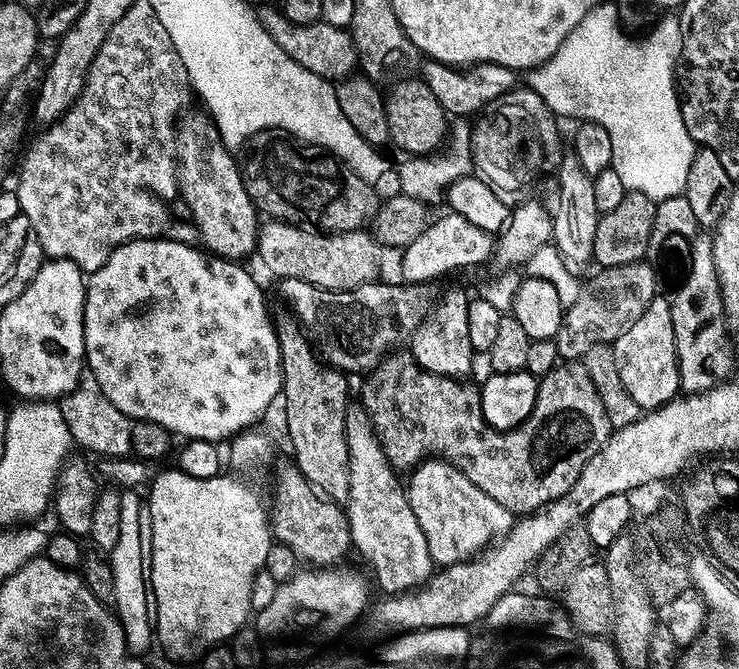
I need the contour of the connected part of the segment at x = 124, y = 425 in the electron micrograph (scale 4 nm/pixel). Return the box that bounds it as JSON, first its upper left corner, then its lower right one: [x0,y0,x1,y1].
[59,371,133,458]

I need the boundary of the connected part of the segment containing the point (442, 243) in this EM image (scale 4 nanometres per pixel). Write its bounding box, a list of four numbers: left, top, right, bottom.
[399,210,494,286]

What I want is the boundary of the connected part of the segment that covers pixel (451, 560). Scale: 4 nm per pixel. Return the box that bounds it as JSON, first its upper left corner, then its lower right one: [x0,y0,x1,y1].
[406,458,513,566]

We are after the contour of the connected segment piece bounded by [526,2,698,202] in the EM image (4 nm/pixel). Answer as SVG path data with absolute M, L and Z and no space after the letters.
M601 2L597 8L590 10L590 14L586 14L586 18L582 18L582 22L578 22L578 26L574 26L574 30L562 42L562 46L558 46L556 53L545 64L540 64L537 68L533 68L527 73L528 80L526 80L527 87L533 88L543 98L544 108L547 111L557 112L560 116L573 116L576 122L602 125L606 130L606 134L610 136L610 146L612 147L611 167L618 174L618 178L622 178L625 189L629 192L637 191L638 194L644 194L646 198L653 202L659 202L683 193L686 186L686 174L690 174L690 162L698 151L697 145L692 143L690 134L682 122L682 114L680 113L680 98L677 91L678 61L681 59L680 51L682 50L680 22L672 14L661 16L664 17L649 30L648 36L642 37L641 40L631 40L630 37L624 36L626 32L617 16L617 5L612 2L610 4Z

